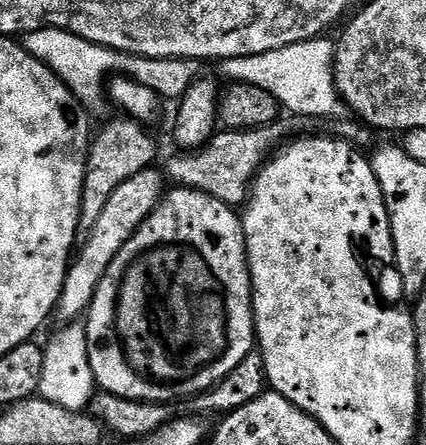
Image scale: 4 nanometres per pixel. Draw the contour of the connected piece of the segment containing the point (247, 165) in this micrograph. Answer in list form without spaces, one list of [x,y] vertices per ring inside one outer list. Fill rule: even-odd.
[[[289,115],[278,118],[277,122],[271,125],[256,127],[250,131],[221,129],[202,147],[196,150],[185,149],[177,153],[181,155],[175,156],[166,167],[163,167],[163,171],[174,188],[202,191],[237,209],[248,200],[251,184],[270,156],[290,137],[304,136],[312,132],[314,127],[314,120],[308,119],[305,115]]]

